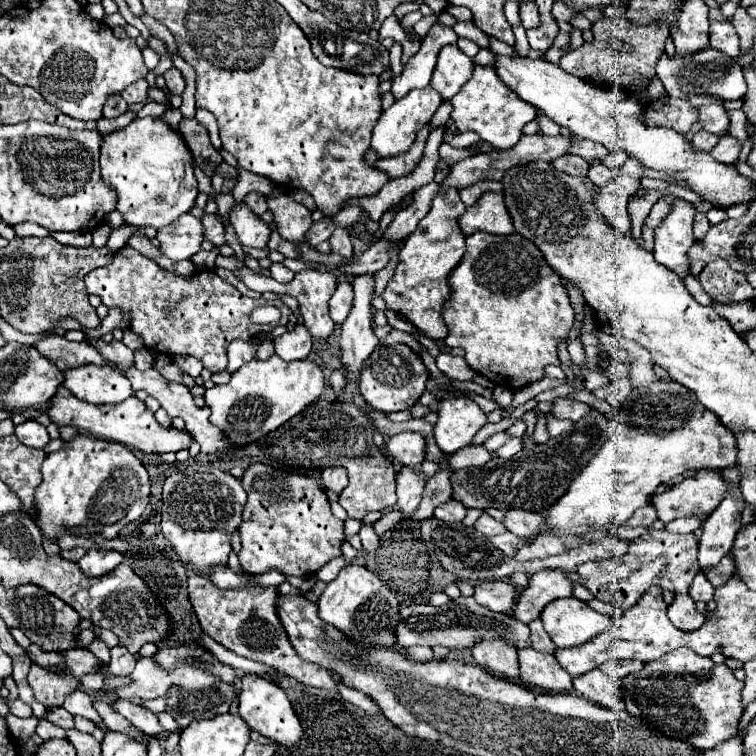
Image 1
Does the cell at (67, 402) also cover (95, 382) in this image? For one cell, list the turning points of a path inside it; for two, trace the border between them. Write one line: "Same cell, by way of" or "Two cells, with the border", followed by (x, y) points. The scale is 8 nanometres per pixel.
Two cells, with the border (63, 385), (80, 400), (85, 400), (92, 404), (118, 404), (118, 402), (123, 402), (126, 398), (133, 395)

